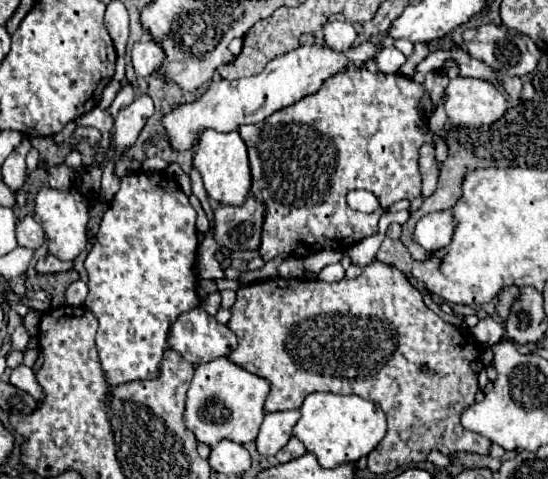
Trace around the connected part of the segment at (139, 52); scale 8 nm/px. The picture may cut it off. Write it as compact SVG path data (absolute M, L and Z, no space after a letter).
M145 36L133 46L133 56L131 58L133 58L135 72L139 76L149 76L149 74L157 72L159 66L163 64L165 52L151 36Z

